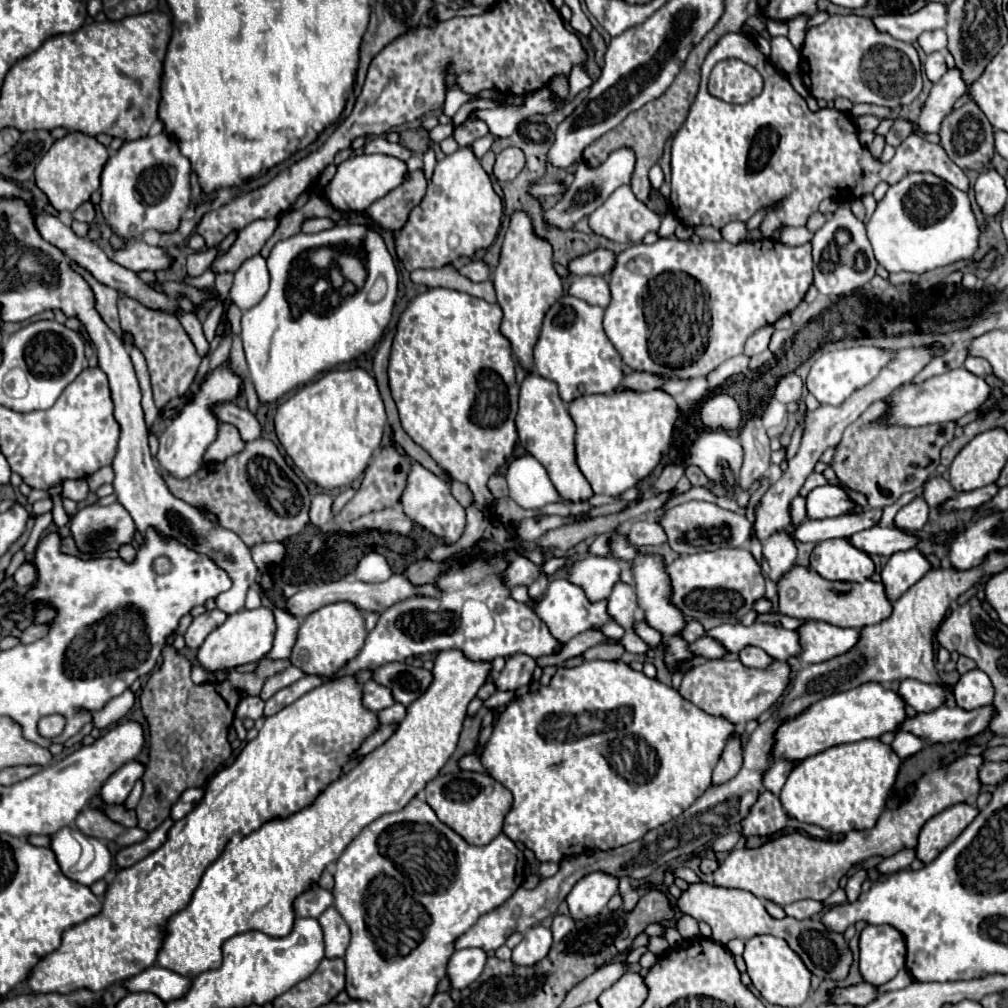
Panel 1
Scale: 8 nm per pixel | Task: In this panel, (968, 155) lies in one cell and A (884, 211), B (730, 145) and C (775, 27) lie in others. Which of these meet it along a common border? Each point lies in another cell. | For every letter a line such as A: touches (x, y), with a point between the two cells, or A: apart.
A: apart
B: touches (950, 158)
C: apart

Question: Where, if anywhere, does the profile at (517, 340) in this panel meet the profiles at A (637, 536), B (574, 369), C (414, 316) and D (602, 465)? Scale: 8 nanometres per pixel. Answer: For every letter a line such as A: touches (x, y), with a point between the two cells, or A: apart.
A: apart
B: touches (541, 329)
C: touches (503, 335)
D: apart

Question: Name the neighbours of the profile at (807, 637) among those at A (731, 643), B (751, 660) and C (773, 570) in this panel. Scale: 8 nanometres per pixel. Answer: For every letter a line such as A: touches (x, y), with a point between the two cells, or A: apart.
A: touches (800, 642)
B: apart
C: apart

